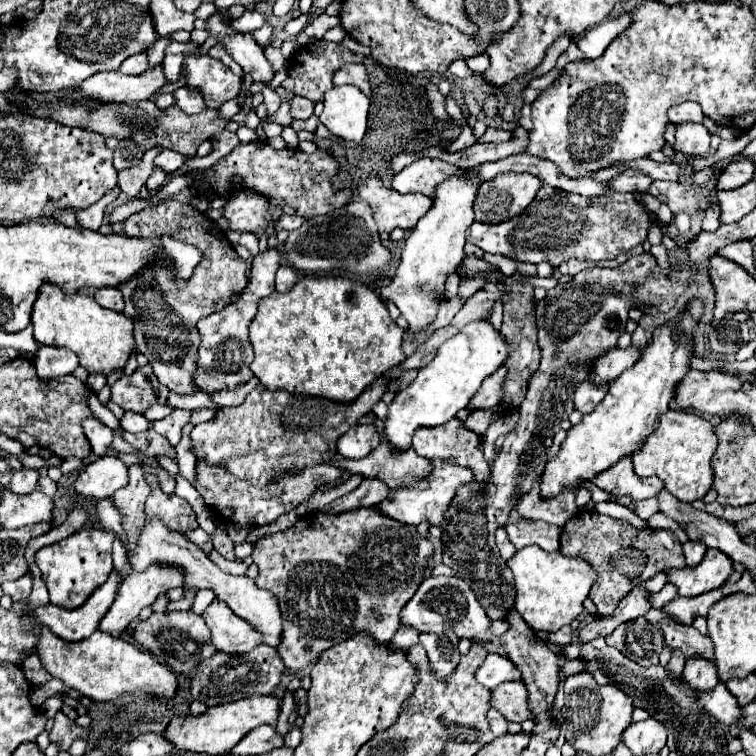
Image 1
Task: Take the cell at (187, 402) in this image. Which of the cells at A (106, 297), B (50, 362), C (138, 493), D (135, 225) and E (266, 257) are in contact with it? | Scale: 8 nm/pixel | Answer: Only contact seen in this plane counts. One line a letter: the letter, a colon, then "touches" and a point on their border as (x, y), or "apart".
A: apart
B: apart
C: apart
D: touches (183, 394)
E: touches (204, 392)

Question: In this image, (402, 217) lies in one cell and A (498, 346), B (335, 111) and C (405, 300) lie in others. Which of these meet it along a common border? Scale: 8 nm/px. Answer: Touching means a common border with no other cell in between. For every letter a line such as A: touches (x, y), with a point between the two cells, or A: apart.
A: apart
B: apart
C: touches (423, 214)

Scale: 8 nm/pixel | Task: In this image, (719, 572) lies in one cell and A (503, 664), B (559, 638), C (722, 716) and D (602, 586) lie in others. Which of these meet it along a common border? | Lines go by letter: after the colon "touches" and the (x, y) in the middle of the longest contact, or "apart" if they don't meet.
A: apart
B: apart
C: apart
D: touches (674, 567)

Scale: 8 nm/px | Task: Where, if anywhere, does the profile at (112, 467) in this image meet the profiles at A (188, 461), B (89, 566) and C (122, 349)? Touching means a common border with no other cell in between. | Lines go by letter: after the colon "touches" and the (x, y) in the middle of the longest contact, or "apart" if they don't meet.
A: apart
B: apart
C: apart

